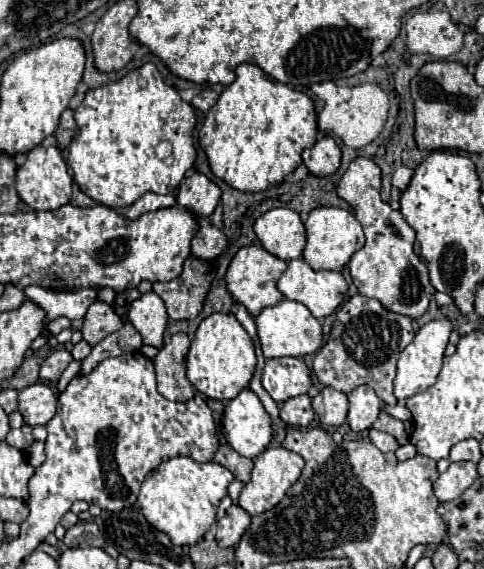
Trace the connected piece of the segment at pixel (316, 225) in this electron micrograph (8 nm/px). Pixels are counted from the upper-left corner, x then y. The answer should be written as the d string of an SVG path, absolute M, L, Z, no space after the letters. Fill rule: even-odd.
M334 206L314 208L304 226L306 246L302 258L312 270L342 270L342 266L352 258L352 254L364 246L364 230L360 222L354 218L354 214L348 210Z

